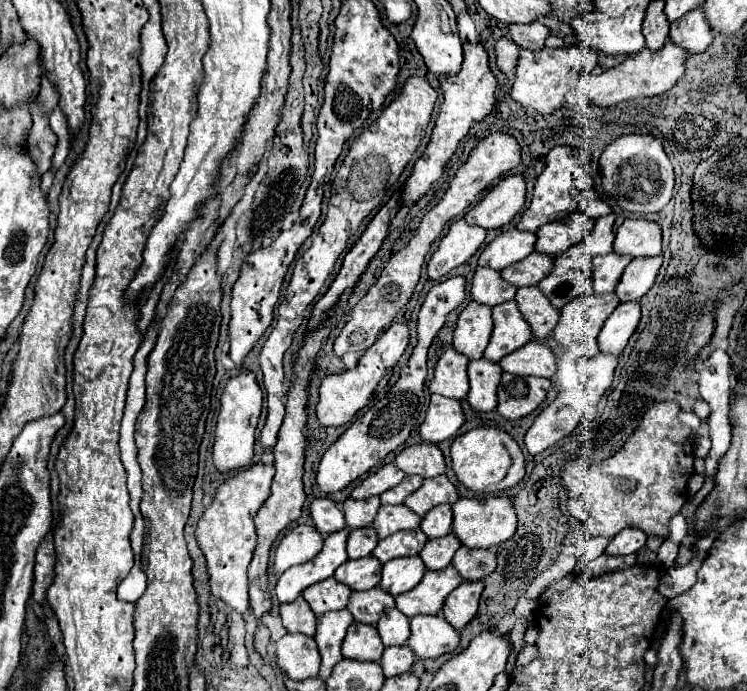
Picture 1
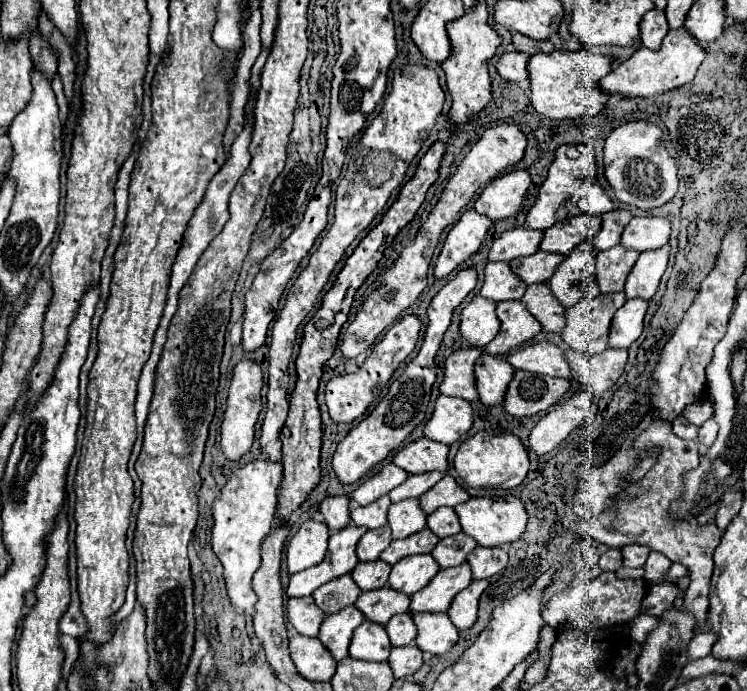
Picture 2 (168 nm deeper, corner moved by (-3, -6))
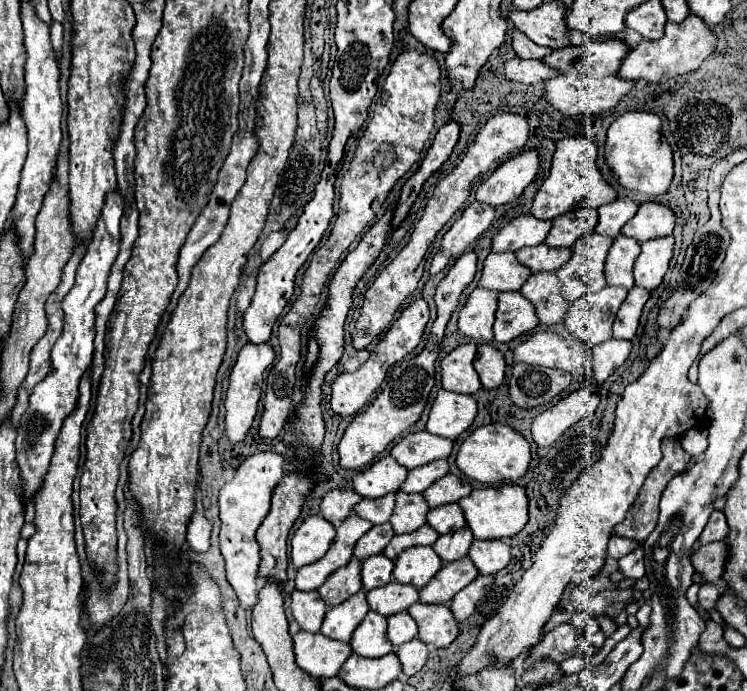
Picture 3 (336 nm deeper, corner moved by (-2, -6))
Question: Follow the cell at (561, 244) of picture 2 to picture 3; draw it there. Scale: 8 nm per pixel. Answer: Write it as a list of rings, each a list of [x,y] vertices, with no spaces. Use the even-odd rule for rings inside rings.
[[[581,207],[571,213],[553,219],[553,227],[545,239],[551,247],[571,247],[579,237],[595,231],[597,211],[591,207]]]

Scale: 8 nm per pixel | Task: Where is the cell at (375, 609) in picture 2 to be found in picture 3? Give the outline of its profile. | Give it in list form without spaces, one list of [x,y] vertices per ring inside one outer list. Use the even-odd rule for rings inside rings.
[[[387,583],[383,587],[367,591],[367,601],[373,611],[389,617],[401,611],[407,611],[411,603],[419,599],[419,589],[411,585],[401,585],[401,583]]]

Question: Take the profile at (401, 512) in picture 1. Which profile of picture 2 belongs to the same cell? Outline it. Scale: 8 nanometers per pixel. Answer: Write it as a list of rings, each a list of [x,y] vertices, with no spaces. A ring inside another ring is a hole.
[[[404,499],[390,505],[388,525],[394,539],[404,539],[426,527],[426,513],[420,509],[418,499]]]

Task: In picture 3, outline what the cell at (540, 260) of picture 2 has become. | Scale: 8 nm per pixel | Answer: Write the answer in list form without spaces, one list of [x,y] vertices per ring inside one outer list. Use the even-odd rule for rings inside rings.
[[[541,243],[535,247],[523,247],[515,251],[515,255],[519,263],[529,267],[533,273],[535,271],[557,271],[563,263],[569,261],[571,249],[569,247],[555,249],[555,247],[549,247],[547,243]]]

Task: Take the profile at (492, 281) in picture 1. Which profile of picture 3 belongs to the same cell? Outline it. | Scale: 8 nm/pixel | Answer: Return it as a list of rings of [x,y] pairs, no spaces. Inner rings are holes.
[[[489,253],[483,263],[479,287],[493,291],[519,291],[529,275],[531,271],[515,259],[515,253]]]

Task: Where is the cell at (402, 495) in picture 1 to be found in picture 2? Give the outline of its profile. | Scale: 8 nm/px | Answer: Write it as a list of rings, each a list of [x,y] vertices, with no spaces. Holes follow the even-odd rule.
[[[430,471],[430,473],[420,473],[420,475],[410,475],[400,487],[396,487],[388,497],[392,499],[392,503],[404,501],[404,499],[418,499],[422,493],[426,493],[430,487],[436,485],[438,479],[442,479],[444,473],[438,471]]]

